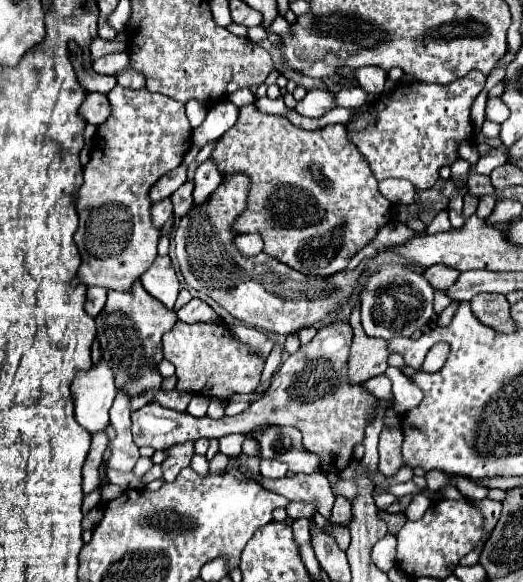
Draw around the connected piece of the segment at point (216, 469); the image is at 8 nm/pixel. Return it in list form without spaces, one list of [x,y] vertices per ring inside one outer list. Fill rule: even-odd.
[[[218,452],[211,460],[209,471],[210,474],[221,474],[225,472],[228,464],[228,456]]]

